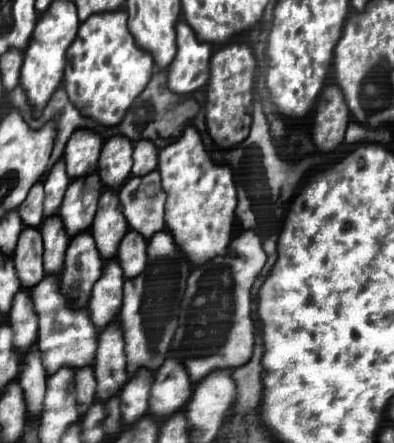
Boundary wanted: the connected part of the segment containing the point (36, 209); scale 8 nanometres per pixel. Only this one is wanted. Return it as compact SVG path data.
M37 181L27 199L19 205L19 215L23 219L23 225L27 227L39 227L43 221L43 181Z

